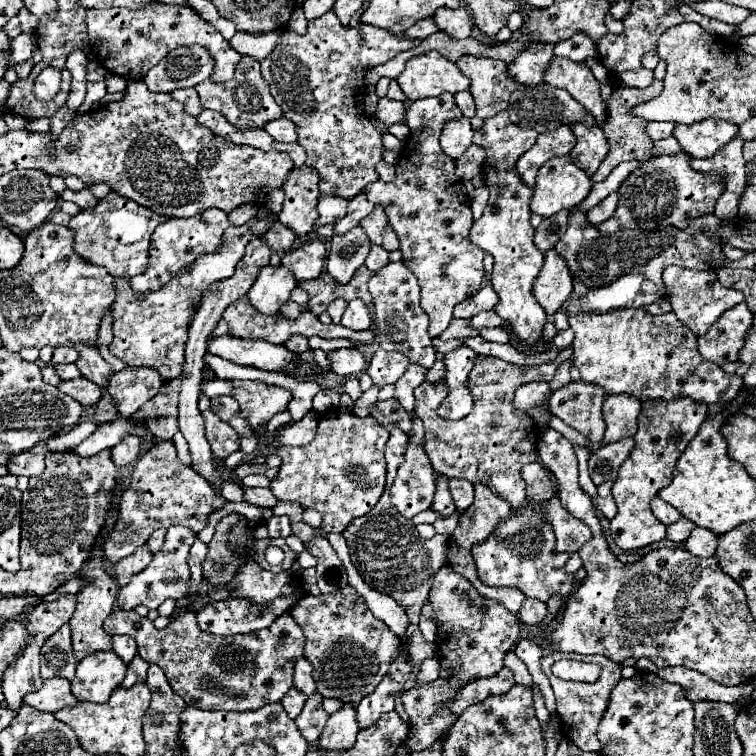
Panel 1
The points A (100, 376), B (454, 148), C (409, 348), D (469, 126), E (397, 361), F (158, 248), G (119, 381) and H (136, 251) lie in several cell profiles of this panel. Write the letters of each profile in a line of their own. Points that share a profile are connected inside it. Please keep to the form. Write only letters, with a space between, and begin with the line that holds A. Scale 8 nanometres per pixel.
A
B D
C
E
F
G
H

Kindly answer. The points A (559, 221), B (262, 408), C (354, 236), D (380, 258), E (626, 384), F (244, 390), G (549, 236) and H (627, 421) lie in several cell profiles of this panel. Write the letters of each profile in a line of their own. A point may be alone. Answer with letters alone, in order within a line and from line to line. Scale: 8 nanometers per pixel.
A G
B F
C
D
E
H

